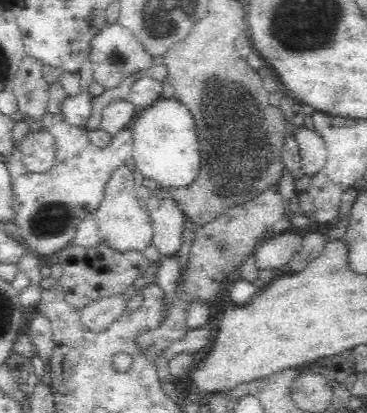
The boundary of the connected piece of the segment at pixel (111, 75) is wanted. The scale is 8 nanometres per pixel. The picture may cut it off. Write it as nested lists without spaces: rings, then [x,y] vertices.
[[[119,21],[105,23],[95,31],[88,41],[88,57],[93,69],[93,79],[100,81],[108,88],[116,87],[130,73],[154,65],[152,58],[141,47],[131,31]]]

